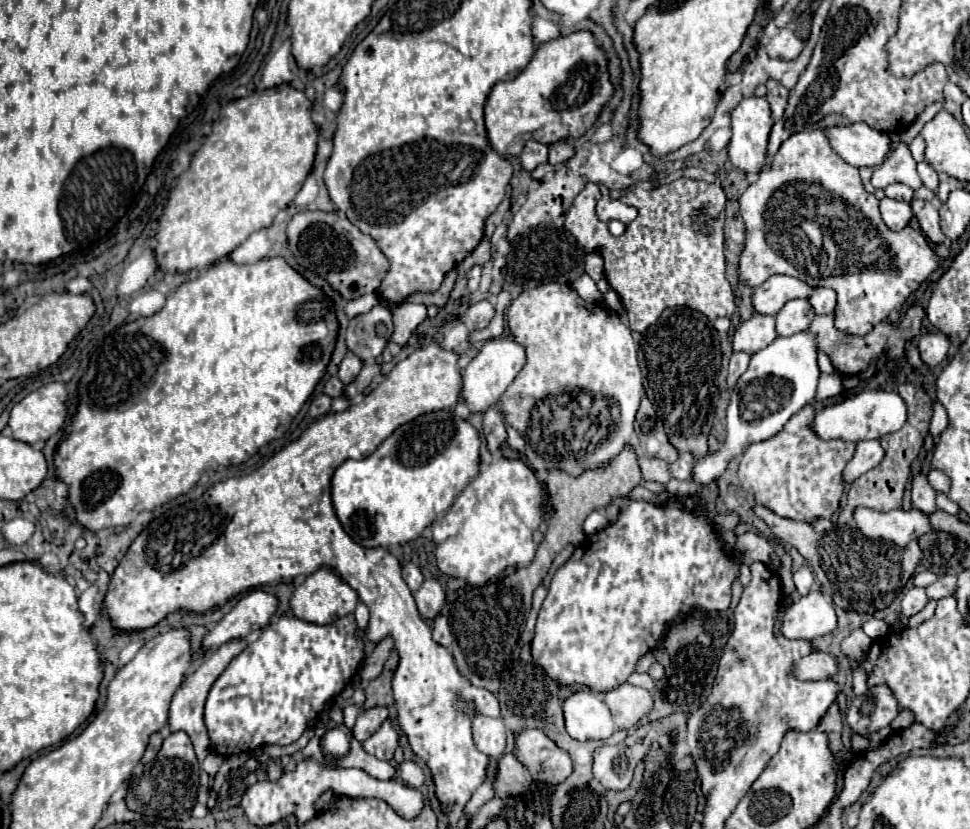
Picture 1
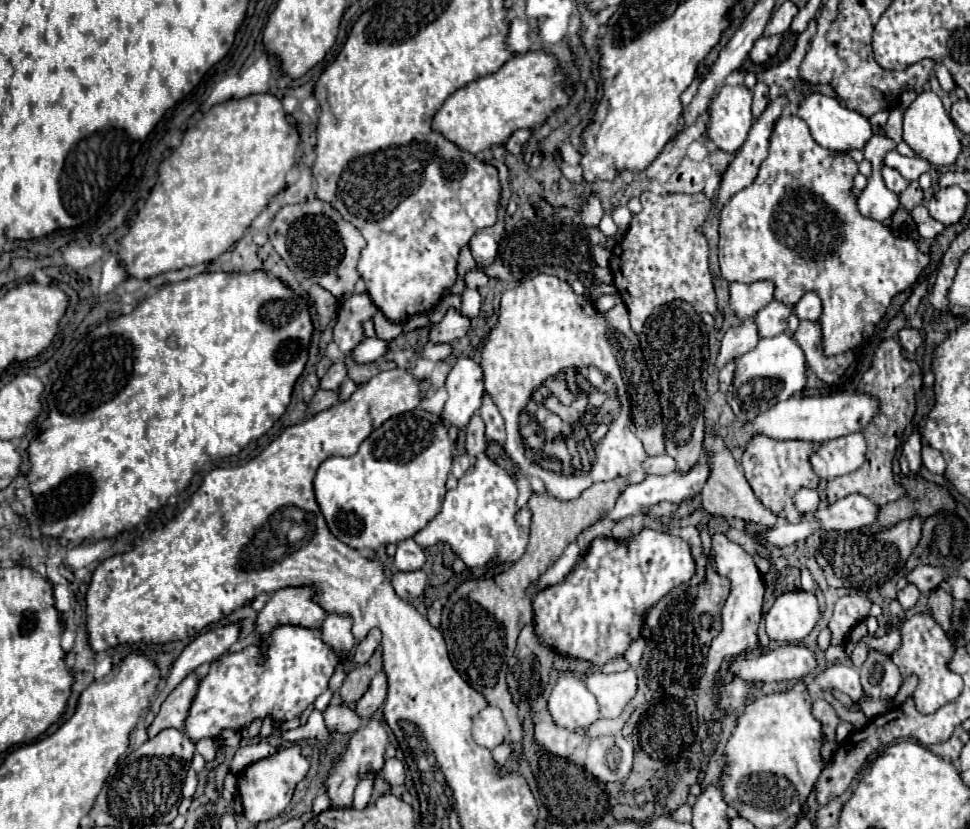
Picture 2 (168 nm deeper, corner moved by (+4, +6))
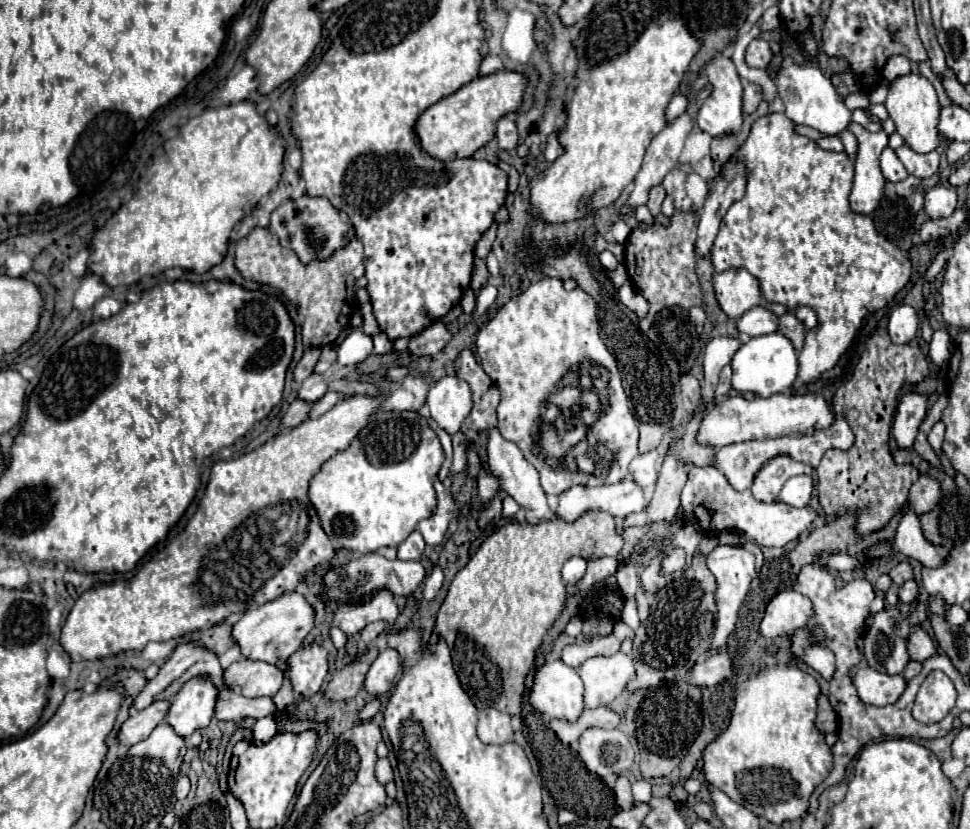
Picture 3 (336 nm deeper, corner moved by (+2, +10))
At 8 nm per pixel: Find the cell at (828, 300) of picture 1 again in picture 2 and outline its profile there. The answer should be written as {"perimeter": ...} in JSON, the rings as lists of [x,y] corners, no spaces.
{"perimeter":[[[806,293],[794,307],[794,313],[798,315],[798,319],[804,319],[804,321],[818,321],[820,319],[820,313],[822,313],[822,303],[820,303],[820,297],[816,293]]]}

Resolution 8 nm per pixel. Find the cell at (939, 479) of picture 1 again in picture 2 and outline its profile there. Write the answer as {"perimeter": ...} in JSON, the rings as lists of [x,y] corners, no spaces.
{"perimeter":[[[930,445],[922,447],[922,463],[928,467],[928,471],[938,473],[938,475],[942,475],[946,469],[946,461],[944,461],[942,453],[938,453],[938,449],[934,449]]]}

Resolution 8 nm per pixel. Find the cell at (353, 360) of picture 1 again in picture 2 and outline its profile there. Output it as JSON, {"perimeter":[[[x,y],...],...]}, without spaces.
{"perimeter":[[[334,363],[328,373],[320,379],[320,389],[338,389],[338,385],[346,379],[346,367],[342,363]]]}

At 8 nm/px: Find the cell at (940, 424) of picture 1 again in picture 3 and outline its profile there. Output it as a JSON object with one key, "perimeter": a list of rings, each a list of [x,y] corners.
{"perimeter":[[[936,331],[930,343],[930,361],[940,369],[952,355],[952,337],[946,331]]]}

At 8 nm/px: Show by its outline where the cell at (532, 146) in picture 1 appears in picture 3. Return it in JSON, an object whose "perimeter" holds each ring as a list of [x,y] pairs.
{"perimeter":[[[502,117],[498,121],[496,139],[498,139],[500,149],[506,149],[506,151],[516,149],[516,145],[518,145],[518,129],[516,129],[516,123],[514,123],[512,117]]]}

